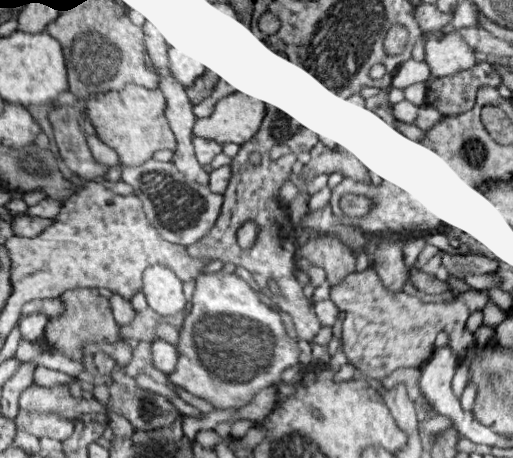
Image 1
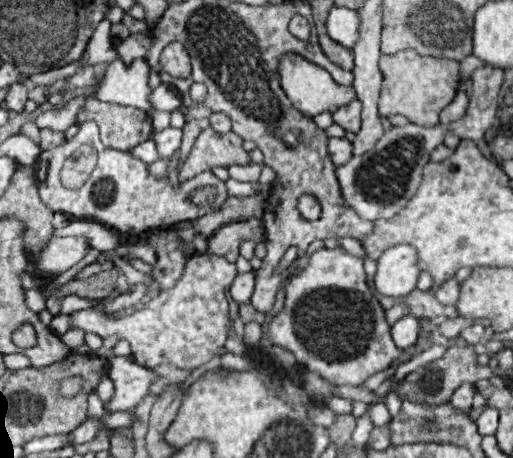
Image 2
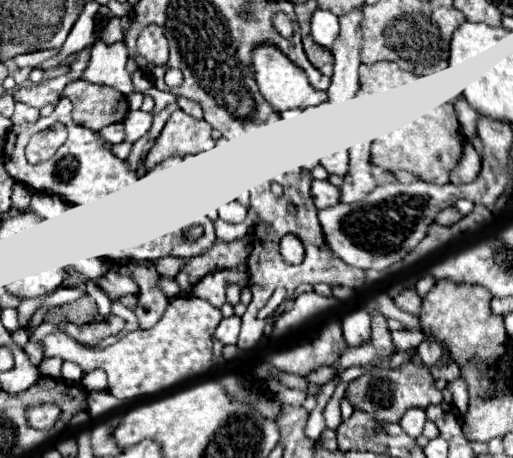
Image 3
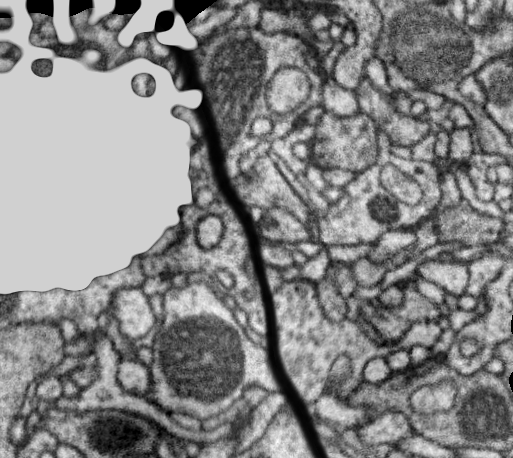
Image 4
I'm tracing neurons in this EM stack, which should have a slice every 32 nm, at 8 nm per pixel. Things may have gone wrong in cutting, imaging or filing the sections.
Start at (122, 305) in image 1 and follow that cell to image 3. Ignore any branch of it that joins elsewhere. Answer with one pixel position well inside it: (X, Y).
(408, 302)

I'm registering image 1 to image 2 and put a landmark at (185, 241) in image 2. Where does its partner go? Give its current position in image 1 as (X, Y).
(376, 249)

